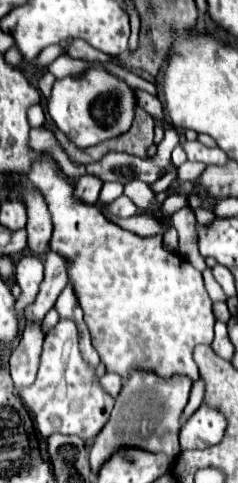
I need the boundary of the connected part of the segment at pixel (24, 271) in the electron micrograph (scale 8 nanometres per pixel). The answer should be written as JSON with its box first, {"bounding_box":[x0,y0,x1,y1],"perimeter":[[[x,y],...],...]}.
{"bounding_box":[16,254,44,312],"perimeter":[[[26,254],[20,258],[20,262],[16,264],[16,282],[22,288],[22,296],[16,300],[18,312],[24,306],[28,306],[28,302],[32,302],[32,298],[36,298],[42,276],[44,276],[44,264],[38,256]]]}

